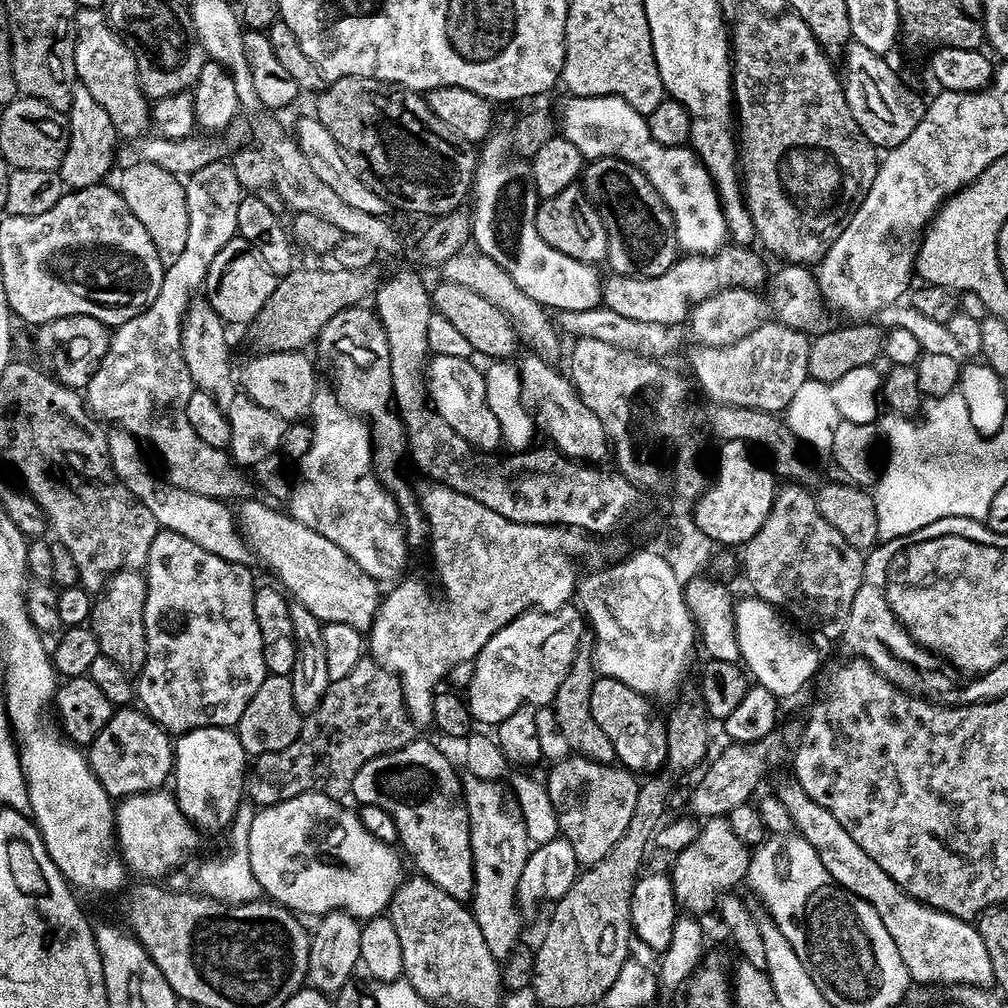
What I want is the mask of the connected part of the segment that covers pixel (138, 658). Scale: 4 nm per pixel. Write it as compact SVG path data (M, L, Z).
M143 571L114 572L91 605L90 627L98 638L101 656L110 658L110 662L122 666L122 670L129 674L139 674L146 662L144 603L147 589L148 581Z

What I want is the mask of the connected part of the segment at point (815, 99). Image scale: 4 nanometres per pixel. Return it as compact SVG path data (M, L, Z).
M751 6L741 7L734 17L734 23L730 28L730 59L732 62L732 95L734 108L738 113L738 160L742 165L742 191L746 197L746 207L752 216L756 227L756 235L759 243L764 243L776 256L781 256L781 261L789 265L819 265L829 246L842 234L842 230L848 225L848 220L856 213L857 206L862 198L870 190L874 182L878 152L872 143L862 134L858 122L850 114L850 106L844 97L844 85L841 77L832 69L833 62L826 55L810 26L795 14L781 14L770 16L766 12Z

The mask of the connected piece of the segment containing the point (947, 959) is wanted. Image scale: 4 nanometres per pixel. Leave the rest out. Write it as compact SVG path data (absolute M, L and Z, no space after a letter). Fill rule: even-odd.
M787 774L776 784L774 795L778 802L786 808L786 814L790 814L792 827L818 854L822 866L826 866L826 874L839 888L846 889L850 895L862 898L862 902L869 904L882 918L882 926L890 938L894 938L894 946L898 946L898 954L902 954L902 962L906 966L909 977L917 985L929 986L928 984L948 984L947 986L988 986L993 983L992 967L990 966L990 954L986 954L986 942L982 942L982 934L975 923L959 920L951 916L949 912L939 912L929 904L923 904L913 896L908 896L842 830L842 822L830 814L823 806L818 806L802 790L802 786L796 781L795 775Z

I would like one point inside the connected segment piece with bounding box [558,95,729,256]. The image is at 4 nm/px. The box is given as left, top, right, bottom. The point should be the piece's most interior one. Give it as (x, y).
(601, 126)

